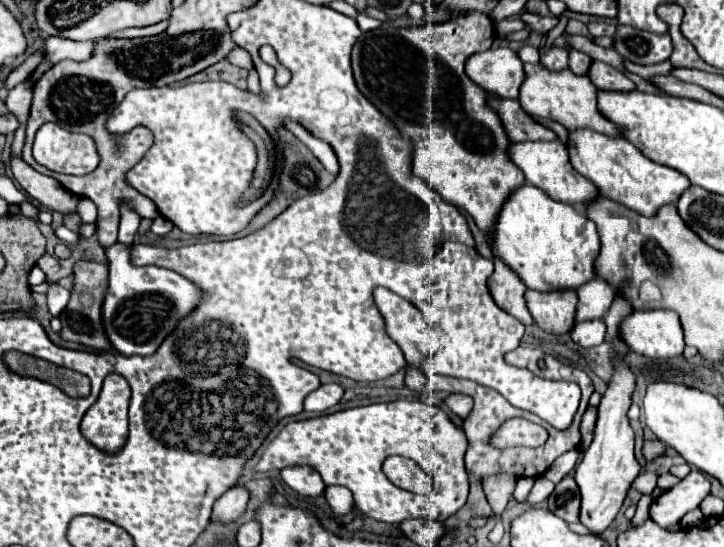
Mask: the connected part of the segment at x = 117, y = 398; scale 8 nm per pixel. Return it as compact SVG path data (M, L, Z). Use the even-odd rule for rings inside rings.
M110 373L104 379L98 401L86 411L86 415L82 419L84 437L102 451L108 451L108 453L118 451L126 443L126 435L128 435L128 401L130 401L128 381L118 373Z

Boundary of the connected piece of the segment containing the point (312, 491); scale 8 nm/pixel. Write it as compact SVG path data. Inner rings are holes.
M304 465L288 467L288 469L282 469L280 473L282 473L284 483L302 497L320 497L326 489L320 475L310 467L304 467Z

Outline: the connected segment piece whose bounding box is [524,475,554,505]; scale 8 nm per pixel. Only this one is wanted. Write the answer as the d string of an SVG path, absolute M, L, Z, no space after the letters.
M542 475L542 477L536 479L536 483L534 483L534 487L532 487L532 491L528 493L528 497L526 497L524 503L528 503L528 505L538 505L538 503L542 503L544 499L548 499L552 491L554 491L554 483L548 481L548 479Z

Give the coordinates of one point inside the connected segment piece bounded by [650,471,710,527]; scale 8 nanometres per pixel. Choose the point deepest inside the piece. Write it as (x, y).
(668, 508)

